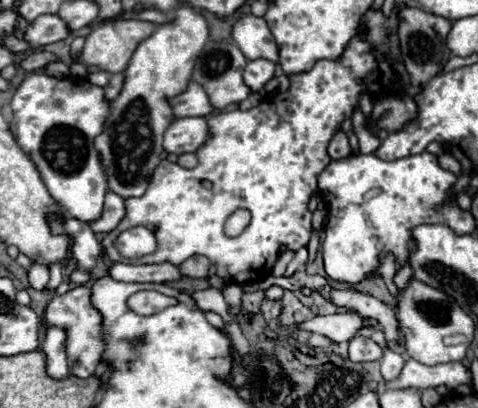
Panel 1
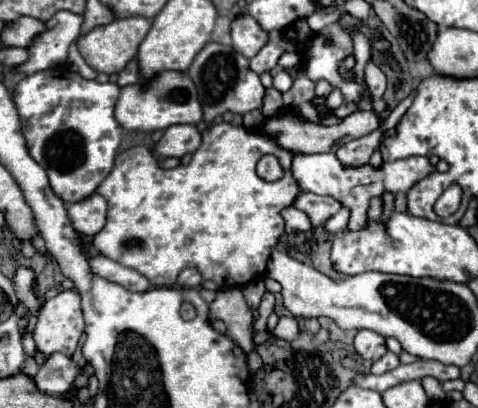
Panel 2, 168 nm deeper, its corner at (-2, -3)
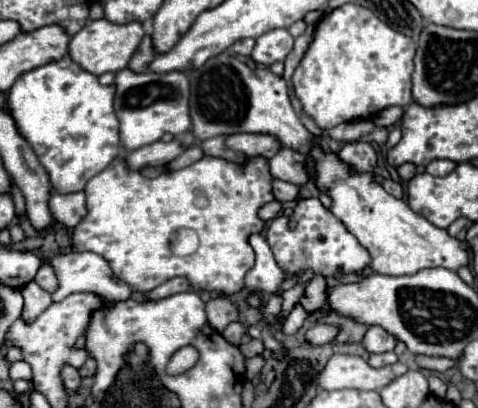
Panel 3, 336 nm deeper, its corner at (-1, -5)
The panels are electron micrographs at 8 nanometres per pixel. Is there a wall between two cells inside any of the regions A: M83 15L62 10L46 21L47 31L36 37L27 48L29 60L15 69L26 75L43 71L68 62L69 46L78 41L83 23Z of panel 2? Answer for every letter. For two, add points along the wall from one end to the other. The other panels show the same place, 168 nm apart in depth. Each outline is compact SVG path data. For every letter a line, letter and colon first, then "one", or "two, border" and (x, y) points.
A: one

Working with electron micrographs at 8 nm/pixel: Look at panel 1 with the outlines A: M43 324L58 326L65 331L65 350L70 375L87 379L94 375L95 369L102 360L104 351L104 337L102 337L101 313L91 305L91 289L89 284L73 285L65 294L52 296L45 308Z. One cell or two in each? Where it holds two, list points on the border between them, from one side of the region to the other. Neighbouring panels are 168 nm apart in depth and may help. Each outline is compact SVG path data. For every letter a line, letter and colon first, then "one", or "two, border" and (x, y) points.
A: one

